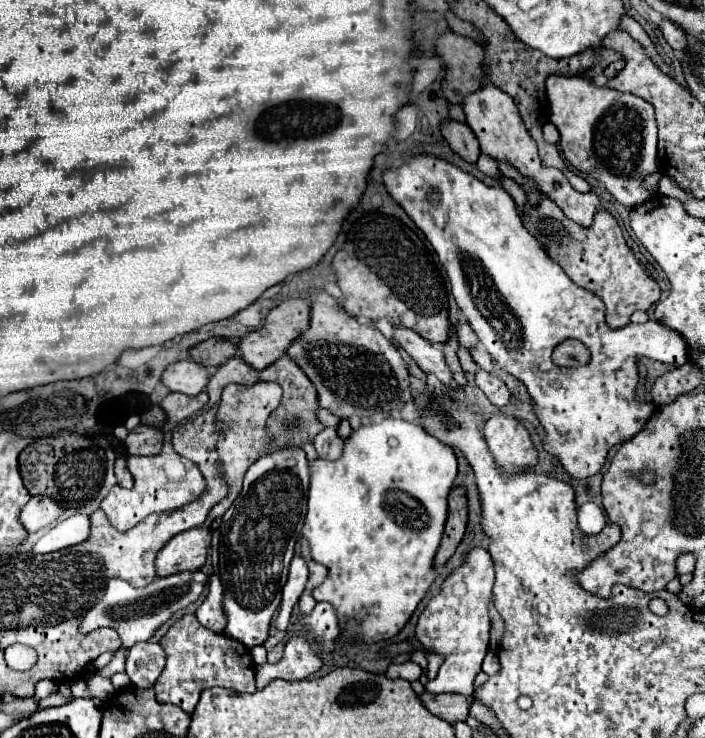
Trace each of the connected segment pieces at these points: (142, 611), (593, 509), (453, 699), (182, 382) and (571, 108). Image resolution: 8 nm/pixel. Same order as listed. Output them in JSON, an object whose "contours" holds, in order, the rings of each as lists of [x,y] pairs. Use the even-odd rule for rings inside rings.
{"contours":[[[[200,570],[198,572],[178,572],[178,574],[172,574],[168,578],[156,578],[152,584],[148,584],[142,590],[132,588],[124,580],[110,580],[106,586],[106,594],[102,596],[102,600],[94,608],[88,610],[80,628],[84,632],[96,630],[100,626],[114,628],[120,634],[122,646],[126,648],[126,652],[116,652],[116,656],[110,660],[110,664],[106,664],[96,674],[106,678],[106,676],[112,676],[116,672],[124,672],[124,660],[126,660],[128,648],[140,640],[148,640],[154,634],[154,630],[160,628],[172,616],[172,612],[194,602],[202,594],[206,582],[208,582],[208,576]]],[[[586,502],[578,508],[578,528],[584,532],[584,536],[600,534],[604,526],[606,526],[606,516],[598,504]]],[[[418,694],[420,702],[434,714],[444,718],[446,722],[456,722],[456,720],[466,720],[468,716],[468,698],[460,694]]],[[[178,360],[166,366],[162,374],[162,384],[172,392],[194,396],[208,384],[208,370],[194,360]]],[[[550,76],[546,80],[546,94],[550,102],[550,122],[554,122],[560,132],[560,148],[578,172],[592,174],[614,200],[628,210],[654,196],[644,182],[646,176],[658,172],[652,104],[634,94],[594,86],[582,76]]]]}

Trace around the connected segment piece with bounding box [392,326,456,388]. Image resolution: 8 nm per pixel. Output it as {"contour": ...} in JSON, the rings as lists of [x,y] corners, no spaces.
{"contour":[[[392,326],[392,328],[394,328],[392,342],[396,346],[404,348],[424,372],[432,372],[442,384],[456,388],[456,382],[452,380],[452,372],[448,370],[448,366],[444,362],[444,354],[432,342],[424,340],[414,330],[408,330],[402,326]]]}

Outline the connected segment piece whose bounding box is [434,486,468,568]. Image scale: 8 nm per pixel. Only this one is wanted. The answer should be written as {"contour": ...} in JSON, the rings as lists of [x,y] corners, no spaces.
{"contour":[[[462,486],[452,488],[448,494],[448,518],[446,518],[440,548],[434,556],[434,568],[442,568],[444,562],[456,552],[456,546],[460,544],[460,540],[464,536],[466,516],[468,516],[468,508],[466,508],[464,488]]]}

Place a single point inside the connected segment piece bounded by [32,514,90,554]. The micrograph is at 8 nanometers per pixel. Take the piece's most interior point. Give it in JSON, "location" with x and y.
{"location":[73,530]}

